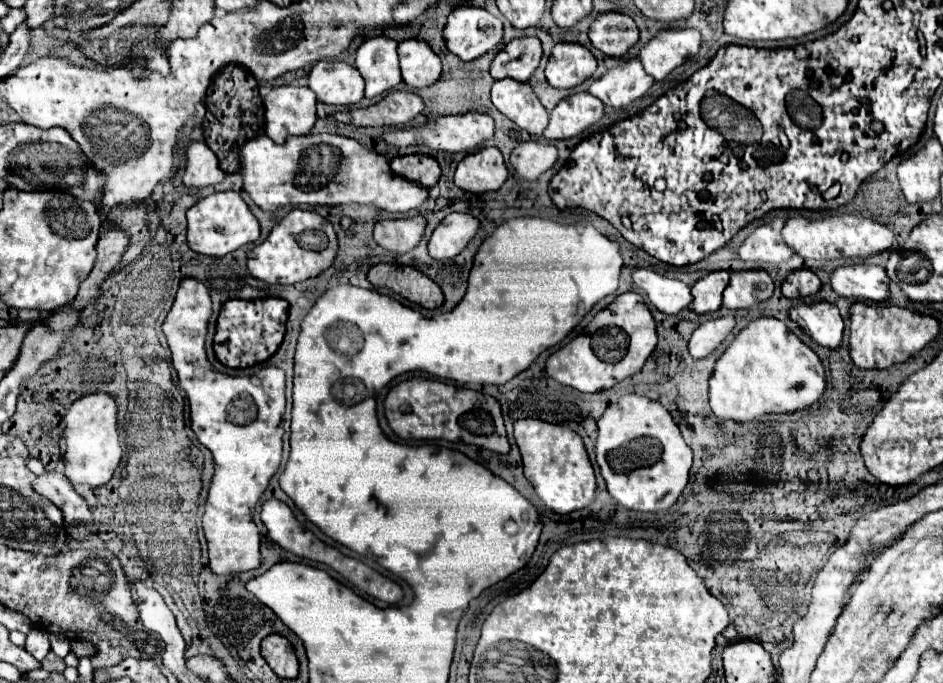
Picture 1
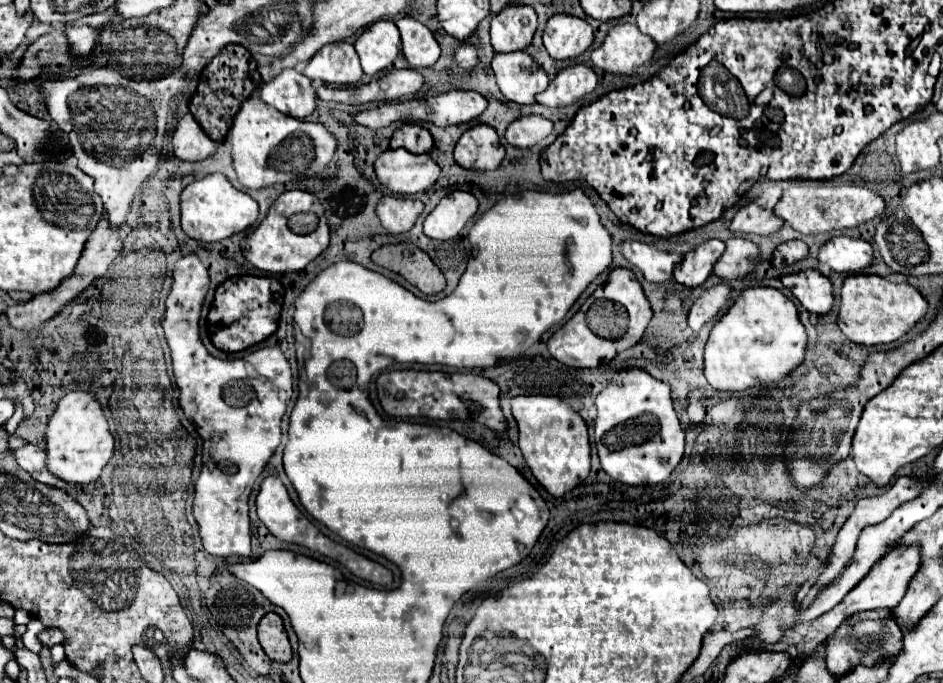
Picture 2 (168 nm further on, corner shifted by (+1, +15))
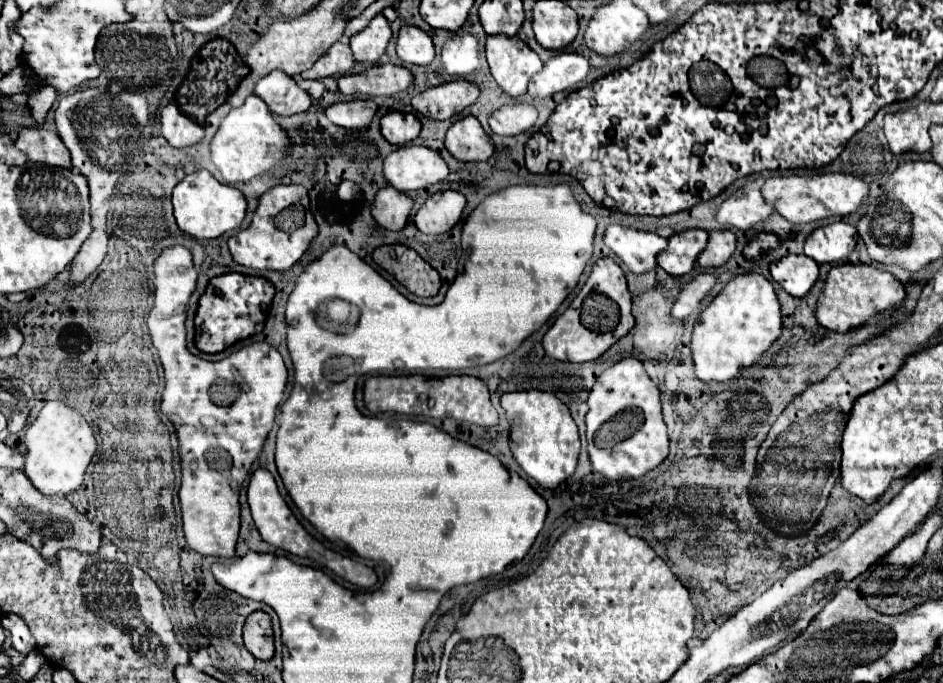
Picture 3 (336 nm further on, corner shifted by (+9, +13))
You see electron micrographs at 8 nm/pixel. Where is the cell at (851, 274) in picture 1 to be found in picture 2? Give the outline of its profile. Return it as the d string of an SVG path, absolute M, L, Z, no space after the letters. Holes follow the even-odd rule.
M836 237L820 249L818 259L836 273L854 275L864 273L874 263L874 249L868 241L862 239Z

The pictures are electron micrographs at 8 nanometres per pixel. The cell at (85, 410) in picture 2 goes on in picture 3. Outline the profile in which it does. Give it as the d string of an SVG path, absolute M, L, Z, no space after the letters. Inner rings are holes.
M50 401L42 407L38 419L30 425L24 437L26 461L24 475L42 495L66 495L82 485L84 473L92 455L96 453L96 439L86 419L62 401Z

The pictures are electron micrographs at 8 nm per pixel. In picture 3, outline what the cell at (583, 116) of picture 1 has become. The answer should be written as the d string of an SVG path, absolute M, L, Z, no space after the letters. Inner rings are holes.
M558 53L530 79L528 93L534 97L552 97L568 87L580 85L588 75L590 63L580 53Z

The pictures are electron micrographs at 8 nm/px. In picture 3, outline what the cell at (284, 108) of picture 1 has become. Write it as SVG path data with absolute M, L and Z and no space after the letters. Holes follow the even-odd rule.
M270 71L256 83L254 93L276 115L296 115L312 107L312 97L282 71Z

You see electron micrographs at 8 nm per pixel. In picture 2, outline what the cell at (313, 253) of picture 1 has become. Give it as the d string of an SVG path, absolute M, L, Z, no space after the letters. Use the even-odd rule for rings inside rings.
M286 191L270 207L266 219L242 241L244 257L268 273L290 273L304 269L330 243L330 227L322 203L306 191Z

